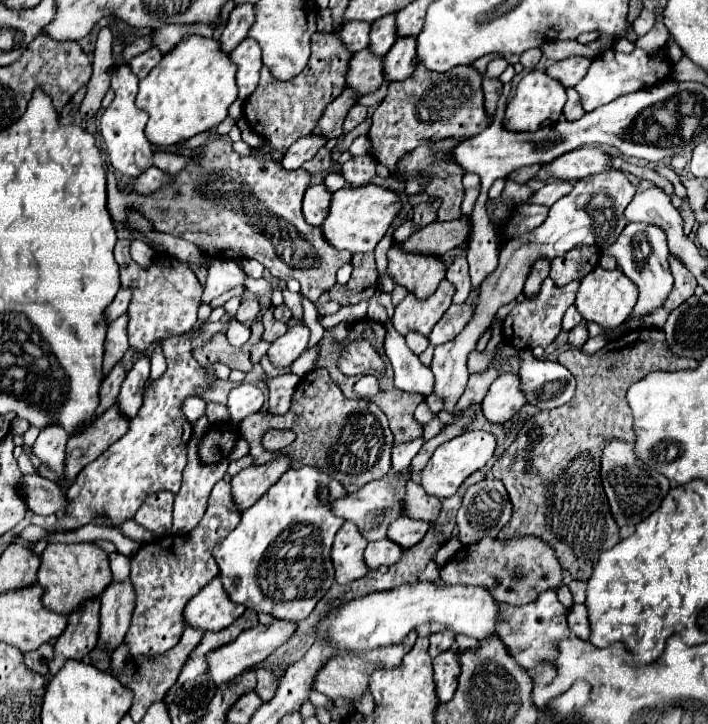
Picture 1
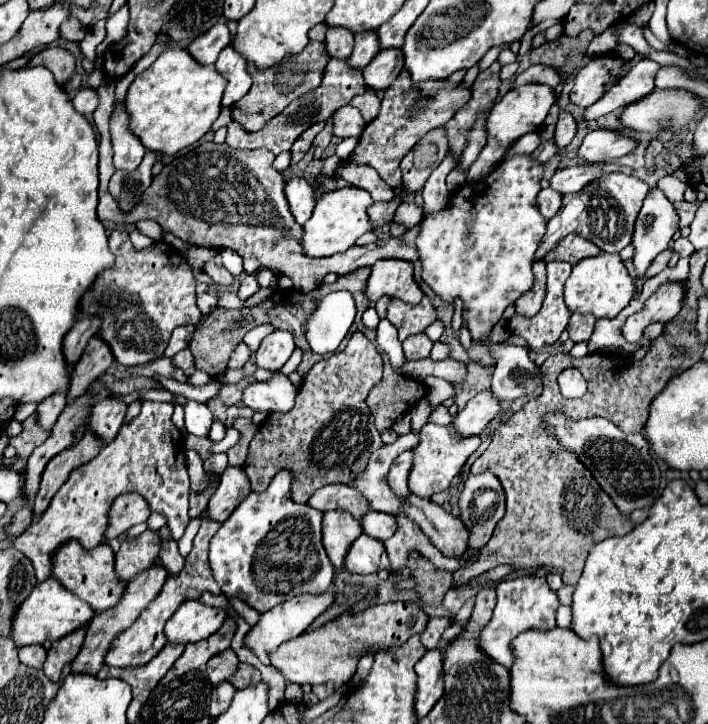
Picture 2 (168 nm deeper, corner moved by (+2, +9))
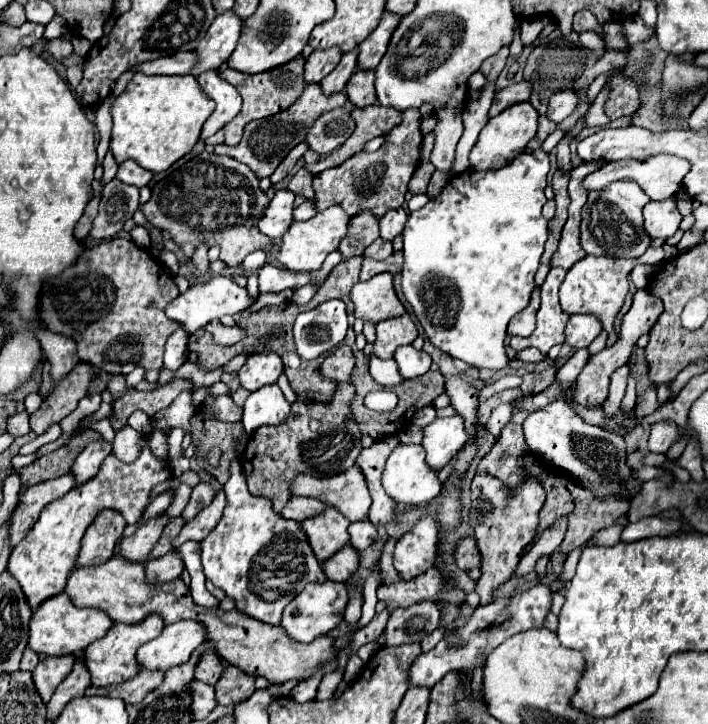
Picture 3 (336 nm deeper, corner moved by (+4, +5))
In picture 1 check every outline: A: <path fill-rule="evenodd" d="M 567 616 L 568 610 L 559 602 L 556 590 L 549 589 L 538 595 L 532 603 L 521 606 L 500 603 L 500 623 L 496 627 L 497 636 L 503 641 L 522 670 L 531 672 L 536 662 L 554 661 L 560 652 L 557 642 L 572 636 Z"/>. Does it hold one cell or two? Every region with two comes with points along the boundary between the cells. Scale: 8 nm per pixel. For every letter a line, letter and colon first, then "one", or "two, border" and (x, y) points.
A: one

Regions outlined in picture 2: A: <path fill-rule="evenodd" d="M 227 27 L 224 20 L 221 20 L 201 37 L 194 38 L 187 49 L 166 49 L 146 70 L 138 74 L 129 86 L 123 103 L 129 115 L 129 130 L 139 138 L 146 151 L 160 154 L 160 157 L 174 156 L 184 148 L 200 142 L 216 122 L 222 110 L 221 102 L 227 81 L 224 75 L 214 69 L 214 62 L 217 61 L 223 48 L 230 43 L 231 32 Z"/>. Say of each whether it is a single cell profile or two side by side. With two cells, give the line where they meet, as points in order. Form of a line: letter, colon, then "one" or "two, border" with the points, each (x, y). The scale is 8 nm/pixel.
A: two, border (187, 48), (191, 56), (202, 65), (213, 65)

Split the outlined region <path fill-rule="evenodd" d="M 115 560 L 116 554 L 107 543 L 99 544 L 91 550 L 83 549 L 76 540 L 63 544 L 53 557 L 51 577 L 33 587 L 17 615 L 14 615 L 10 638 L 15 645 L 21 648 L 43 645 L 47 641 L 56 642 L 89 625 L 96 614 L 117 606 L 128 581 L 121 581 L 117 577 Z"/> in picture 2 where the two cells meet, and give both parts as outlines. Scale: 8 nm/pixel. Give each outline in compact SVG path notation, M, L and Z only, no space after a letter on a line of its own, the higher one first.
M66 542L57 550L52 560L51 577L58 580L69 592L89 604L96 614L117 606L121 601L128 581L121 581L115 570L116 554L107 543L99 544L91 550L83 549L79 542Z
M50 577L33 587L29 597L22 602L17 615L14 615L10 638L18 648L27 645L43 645L43 642L56 642L67 634L89 625L89 621L96 616L89 604L83 602L60 584L58 580Z

